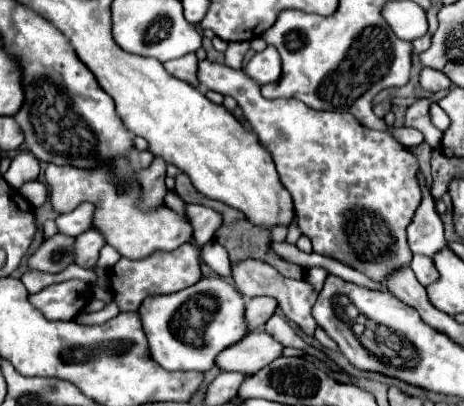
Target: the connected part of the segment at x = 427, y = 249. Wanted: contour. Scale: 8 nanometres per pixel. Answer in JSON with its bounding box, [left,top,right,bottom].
[407,171,445,257]

